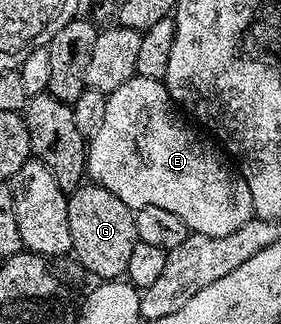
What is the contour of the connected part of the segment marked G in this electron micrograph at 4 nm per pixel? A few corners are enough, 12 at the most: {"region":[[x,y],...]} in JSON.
{"region":[[106,187],[68,194],[72,253],[96,279],[127,274],[136,214]]}

